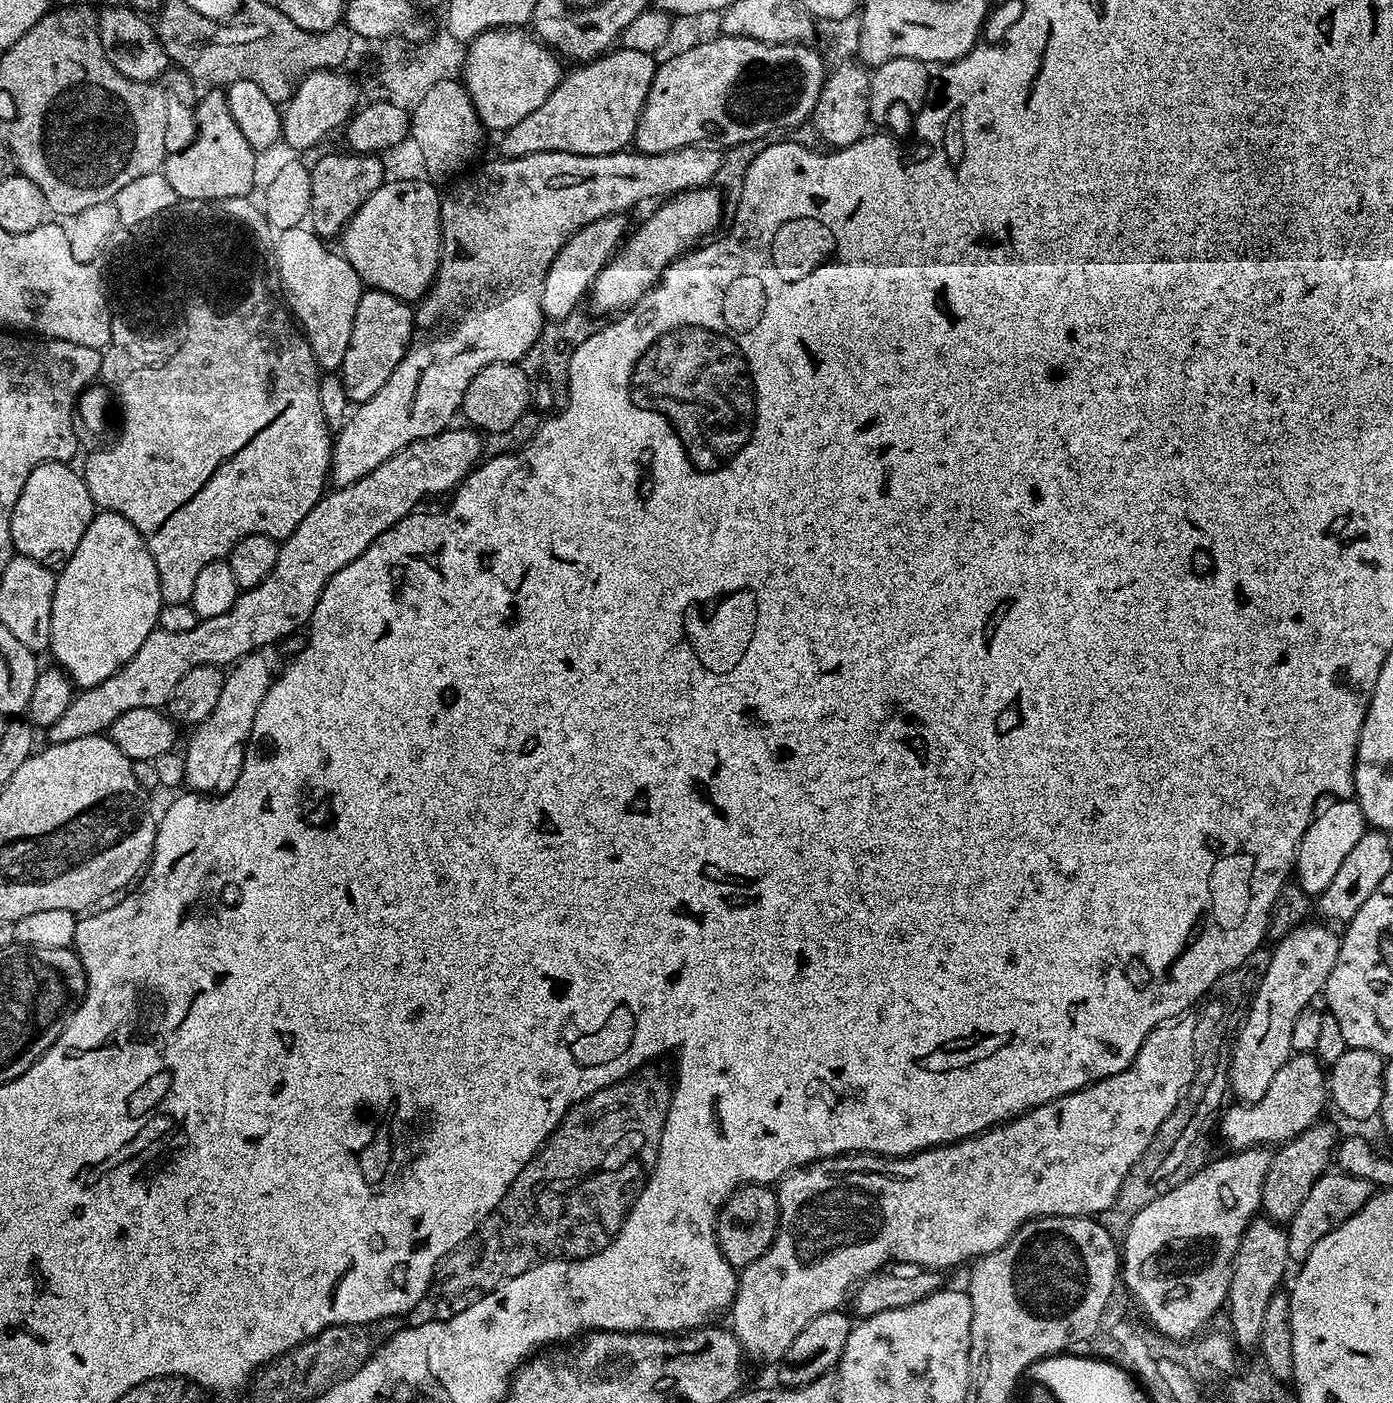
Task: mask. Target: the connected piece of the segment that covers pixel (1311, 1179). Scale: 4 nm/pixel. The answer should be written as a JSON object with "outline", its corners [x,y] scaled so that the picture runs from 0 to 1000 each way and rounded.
{"outline":[[[945,800],[935,809],[918,816],[912,822],[913,828],[906,842],[906,854],[903,856],[907,866],[910,870],[922,874],[929,868],[932,860],[938,857],[938,851],[940,851],[940,845],[943,845],[945,840],[954,835],[960,815],[961,810],[958,810],[950,800]]]}

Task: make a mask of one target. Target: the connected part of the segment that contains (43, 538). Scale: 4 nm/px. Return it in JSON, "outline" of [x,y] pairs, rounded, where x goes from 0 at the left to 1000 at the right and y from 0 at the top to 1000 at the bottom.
{"outline":[[[37,328],[25,334],[22,341],[19,341],[19,346],[16,346],[7,369],[9,391],[38,406],[42,406],[56,392],[56,386],[59,386],[59,381],[62,381],[62,375],[65,375],[67,367],[65,349],[60,339],[52,332]]]}

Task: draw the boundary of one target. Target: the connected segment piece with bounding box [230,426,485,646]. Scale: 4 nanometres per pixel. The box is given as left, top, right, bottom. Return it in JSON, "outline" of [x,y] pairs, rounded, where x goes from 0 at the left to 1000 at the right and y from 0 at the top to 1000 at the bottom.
{"outline":[[[336,304],[327,304],[322,304],[321,306],[315,308],[314,311],[294,315],[294,318],[291,318],[284,322],[280,326],[277,326],[277,329],[274,329],[266,338],[257,341],[251,346],[241,348],[230,354],[225,361],[225,364],[223,364],[223,366],[220,366],[220,369],[217,369],[217,372],[212,376],[211,381],[208,381],[206,385],[200,388],[201,394],[197,401],[197,407],[185,418],[173,421],[172,424],[169,426],[168,432],[165,432],[165,435],[168,435],[167,439],[171,439],[172,449],[174,448],[179,449],[179,448],[182,448],[182,445],[185,445],[185,449],[188,450],[188,456],[190,456],[193,460],[197,460],[198,456],[202,455],[203,453],[214,450],[215,447],[216,450],[223,443],[225,432],[228,432],[228,426],[231,423],[234,415],[237,415],[237,412],[240,412],[240,409],[243,409],[243,406],[246,406],[246,403],[254,401],[254,398],[260,396],[275,379],[283,376],[290,368],[294,368],[299,364],[302,361],[302,356],[306,356],[307,354],[316,354],[318,351],[319,352],[324,351],[330,343],[342,331],[345,330],[346,326],[348,324],[344,307]]]}

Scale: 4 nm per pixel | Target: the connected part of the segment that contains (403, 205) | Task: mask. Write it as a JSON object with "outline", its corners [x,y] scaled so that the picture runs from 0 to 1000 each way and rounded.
{"outline":[[[307,128],[274,131],[246,166],[246,182],[265,206],[299,215],[310,205],[316,189],[317,138]]]}

